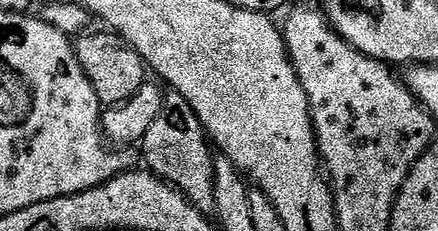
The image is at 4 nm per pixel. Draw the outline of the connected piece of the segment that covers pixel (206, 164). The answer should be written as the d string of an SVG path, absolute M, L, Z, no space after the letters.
M169 90L164 97L162 111L158 113L154 125L146 129L146 137L142 141L144 147L144 159L147 170L158 178L164 180L169 187L179 191L184 198L188 199L198 210L205 213L214 212L214 177L216 176L216 159L214 158L214 147L208 137L208 132L204 130L202 121L190 109L186 97L182 97L176 91Z

